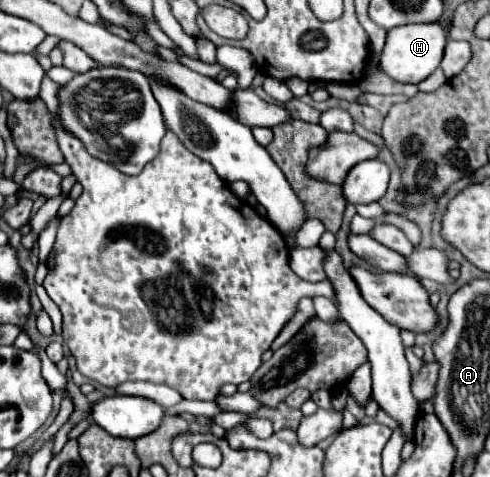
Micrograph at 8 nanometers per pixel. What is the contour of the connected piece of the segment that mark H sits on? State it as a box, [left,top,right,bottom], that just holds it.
[379,23,447,83]

